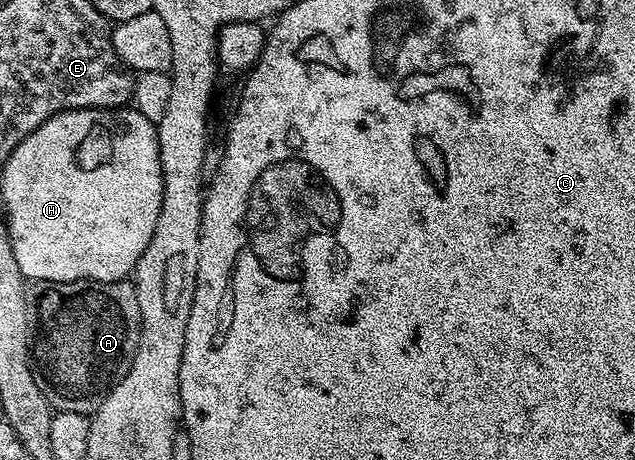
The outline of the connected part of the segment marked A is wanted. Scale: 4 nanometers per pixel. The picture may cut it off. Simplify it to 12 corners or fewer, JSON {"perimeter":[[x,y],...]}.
{"perimeter":[[133,281],[34,282],[30,361],[55,411],[124,380]]}

